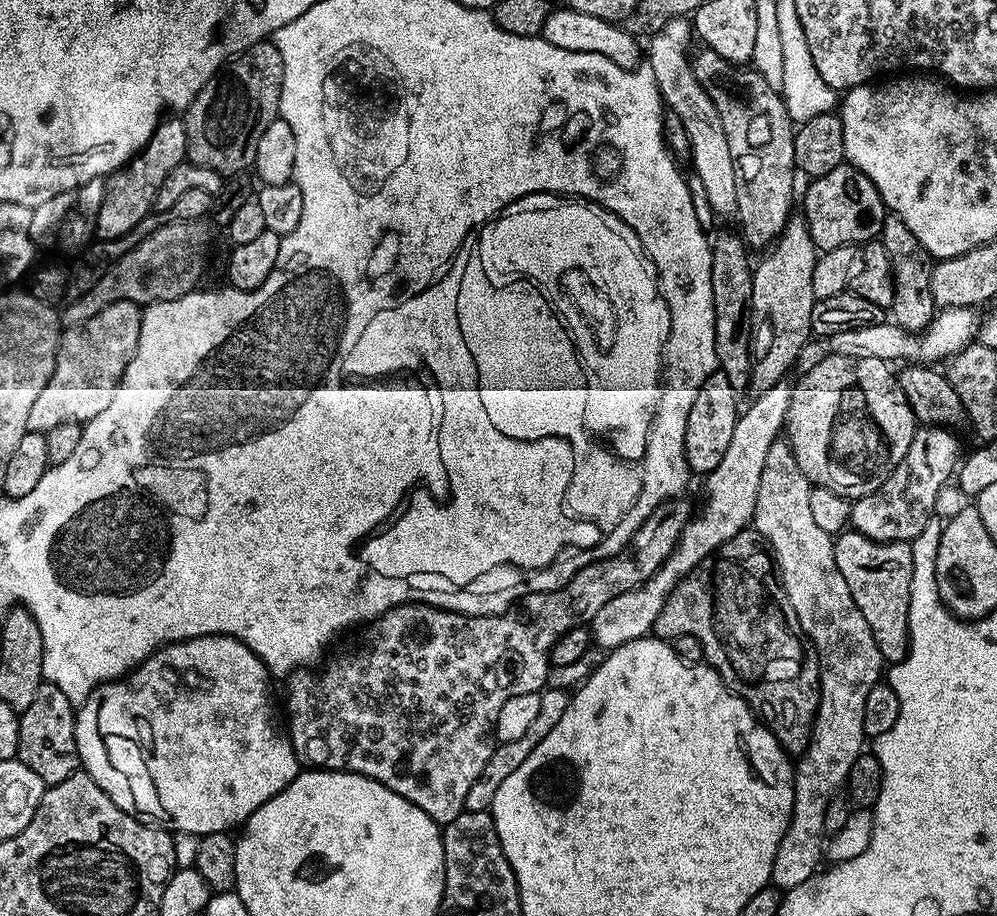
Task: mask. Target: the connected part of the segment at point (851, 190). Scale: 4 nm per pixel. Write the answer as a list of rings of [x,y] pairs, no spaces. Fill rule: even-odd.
[[[845,162],[830,170],[830,174],[815,177],[809,184],[812,185],[804,192],[802,216],[817,249],[829,252],[847,244],[863,246],[881,235],[886,217],[884,199],[866,174]]]

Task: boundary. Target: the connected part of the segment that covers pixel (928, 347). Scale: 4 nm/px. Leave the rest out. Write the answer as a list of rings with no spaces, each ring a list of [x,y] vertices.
[[[946,308],[935,313],[928,328],[917,334],[907,332],[893,322],[862,326],[858,330],[846,330],[827,338],[809,339],[808,345],[800,352],[798,361],[801,369],[807,370],[821,364],[828,356],[849,356],[850,358],[882,358],[889,362],[919,362],[929,366],[935,360],[941,362],[957,356],[960,351],[977,339],[980,331],[981,313],[976,308]]]

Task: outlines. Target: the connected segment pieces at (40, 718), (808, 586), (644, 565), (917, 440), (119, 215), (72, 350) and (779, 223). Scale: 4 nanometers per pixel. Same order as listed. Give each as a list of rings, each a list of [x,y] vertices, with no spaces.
[[[41,684],[34,702],[26,706],[24,712],[19,713],[20,729],[18,730],[18,746],[16,756],[38,778],[42,778],[45,786],[51,786],[70,778],[81,767],[80,755],[78,754],[78,742],[76,741],[76,712],[62,694],[60,685]]]
[[[787,439],[776,440],[774,446],[770,446],[770,450],[766,453],[766,463],[762,466],[762,482],[758,482],[754,528],[755,531],[761,532],[768,542],[775,567],[782,573],[782,583],[790,598],[790,606],[794,606],[794,614],[798,614],[798,622],[802,630],[815,646],[821,667],[820,704],[816,708],[816,719],[812,721],[812,737],[808,749],[794,764],[792,817],[786,834],[778,846],[778,854],[774,854],[771,883],[781,890],[802,886],[802,882],[806,882],[806,878],[817,875],[821,867],[820,856],[822,860],[822,849],[826,844],[824,827],[829,823],[826,818],[826,806],[845,787],[850,766],[854,766],[860,753],[865,751],[866,737],[862,726],[862,710],[866,710],[866,697],[870,695],[870,690],[874,690],[874,686],[882,680],[880,651],[874,642],[870,626],[866,626],[866,618],[862,618],[862,610],[858,610],[850,594],[850,586],[846,586],[846,578],[842,578],[834,562],[833,537],[814,523],[814,513],[810,511],[812,487],[806,474],[802,474],[798,466],[798,458],[794,458],[794,450],[788,445]]]
[[[677,498],[668,500],[638,526],[634,538],[630,538],[628,545],[618,554],[614,554],[605,560],[596,560],[590,566],[578,570],[570,582],[566,582],[558,590],[553,592],[531,592],[521,596],[512,607],[507,608],[505,612],[498,616],[464,616],[460,612],[447,612],[444,608],[433,608],[431,604],[422,604],[413,602],[410,604],[398,604],[395,608],[379,616],[374,622],[376,634],[368,638],[369,645],[362,652],[352,652],[349,656],[340,656],[337,660],[332,660],[320,673],[315,676],[312,670],[297,670],[287,677],[288,684],[288,720],[286,719],[286,731],[292,738],[292,745],[296,751],[296,757],[300,760],[301,765],[307,766],[312,770],[327,770],[329,772],[357,772],[371,780],[382,782],[390,790],[402,794],[414,806],[426,810],[430,818],[434,818],[437,824],[443,826],[454,822],[458,814],[466,811],[464,803],[466,794],[470,794],[470,786],[478,782],[478,774],[486,770],[486,762],[490,762],[493,752],[498,747],[496,739],[496,723],[498,722],[498,710],[509,698],[514,698],[514,694],[530,694],[531,692],[540,692],[541,689],[549,683],[548,672],[550,665],[548,655],[558,638],[570,630],[581,626],[591,625],[594,614],[610,602],[610,598],[618,598],[618,594],[626,594],[634,590],[642,582],[646,582],[651,576],[660,569],[662,562],[670,558],[674,546],[680,541],[680,533],[684,530],[684,525],[690,519],[688,512],[687,499]]]
[[[944,426],[917,427],[910,442],[910,450],[906,450],[902,462],[898,462],[890,478],[886,478],[886,482],[882,482],[878,490],[852,500],[851,527],[879,544],[899,540],[911,542],[918,538],[918,534],[928,532],[936,499],[939,498],[944,483],[951,476],[953,479],[958,468],[960,444],[952,432],[955,431]]]
[[[161,119],[154,134],[123,168],[116,169],[104,180],[104,197],[102,210],[98,210],[96,219],[96,236],[100,240],[113,240],[128,232],[135,232],[138,222],[153,211],[158,186],[162,186],[162,178],[174,170],[174,166],[185,163],[188,147],[186,146],[186,126],[183,119]]]
[[[123,300],[98,310],[98,314],[94,314],[94,318],[86,318],[86,322],[73,328],[64,328],[61,331],[60,345],[56,351],[56,361],[54,362],[54,374],[50,374],[50,382],[46,382],[46,386],[42,386],[42,394],[38,394],[38,399],[30,409],[28,431],[47,434],[50,429],[62,422],[71,420],[87,422],[93,420],[98,414],[102,414],[102,410],[106,410],[106,406],[110,406],[114,394],[122,386],[126,366],[136,353],[140,337],[141,315],[141,305]]]
[[[704,48],[700,53],[691,57],[692,69],[698,82],[710,94],[722,118],[722,130],[726,130],[726,138],[730,146],[730,154],[734,158],[736,167],[736,215],[740,220],[739,235],[744,237],[749,249],[764,250],[775,241],[777,236],[784,233],[788,221],[793,219],[792,191],[796,188],[798,169],[794,158],[794,121],[784,105],[783,95],[770,88],[762,74],[756,72],[752,66],[732,64],[726,58],[719,56],[714,50]]]

